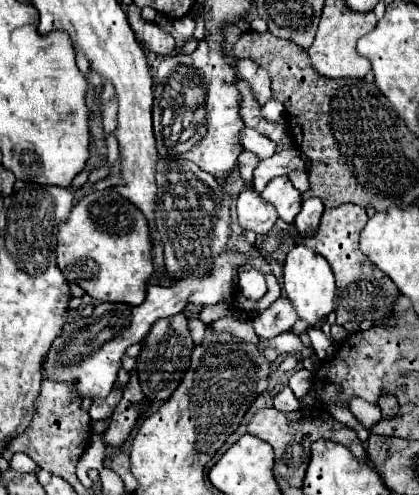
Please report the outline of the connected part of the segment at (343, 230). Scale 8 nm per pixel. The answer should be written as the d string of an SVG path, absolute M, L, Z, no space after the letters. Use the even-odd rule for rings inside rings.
M340 205L336 209L324 211L318 231L308 239L294 235L296 233L294 229L286 231L286 235L290 235L294 243L308 245L316 253L324 255L326 261L330 263L334 277L336 277L336 295L338 297L334 301L334 313L336 313L338 325L344 325L348 321L362 323L368 317L374 325L384 325L386 319L394 317L392 307L394 307L394 303L398 301L398 295L400 295L398 289L394 291L392 279L386 273L382 273L358 247L358 239L360 239L360 233L362 233L366 221L368 221L366 211L360 209L358 205Z

